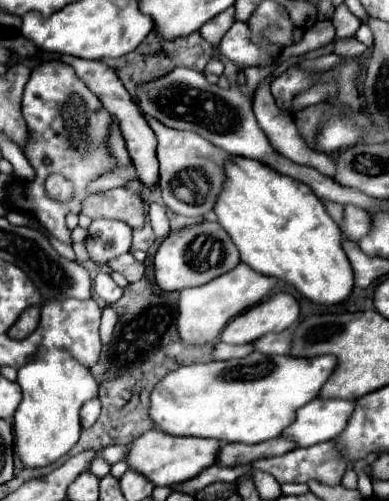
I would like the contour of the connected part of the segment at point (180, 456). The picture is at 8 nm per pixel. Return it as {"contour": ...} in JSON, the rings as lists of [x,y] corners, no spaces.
{"contour":[[[151,429],[129,445],[125,461],[129,469],[135,469],[137,473],[143,473],[143,477],[149,477],[153,485],[173,485],[173,483],[183,483],[201,473],[203,469],[211,467],[219,447],[221,447],[219,441],[197,439],[197,437],[171,437]]]}

